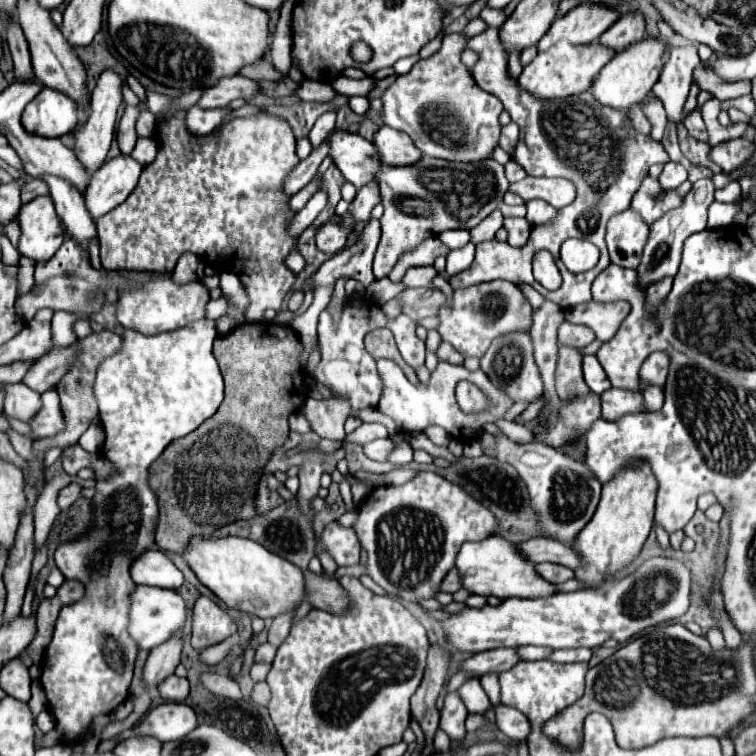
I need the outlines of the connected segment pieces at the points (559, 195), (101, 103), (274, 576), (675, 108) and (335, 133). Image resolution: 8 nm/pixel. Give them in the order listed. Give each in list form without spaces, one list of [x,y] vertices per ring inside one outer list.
[[[525,177],[519,183],[511,183],[509,191],[519,195],[525,203],[531,199],[543,199],[555,209],[569,205],[575,199],[575,185],[569,179],[539,179]]]
[[[111,69],[103,71],[97,81],[97,87],[93,89],[93,95],[91,95],[91,115],[89,115],[87,123],[75,133],[75,143],[71,147],[89,175],[93,175],[107,159],[107,151],[115,137],[115,117],[117,117],[117,109],[119,109],[121,101],[123,101],[123,95],[121,95],[119,75]]]
[[[195,535],[181,557],[197,579],[231,609],[241,609],[261,619],[273,619],[279,611],[289,611],[301,603],[303,571],[247,537]]]
[[[695,45],[673,47],[665,59],[659,81],[653,85],[655,97],[661,99],[669,119],[683,121],[683,105],[689,95],[689,85],[693,79],[693,69],[699,65],[699,55]]]
[[[333,129],[327,135],[329,141],[329,157],[343,173],[347,181],[351,181],[357,189],[371,183],[375,171],[379,171],[379,157],[375,155],[375,147],[371,141],[363,139],[357,133]]]

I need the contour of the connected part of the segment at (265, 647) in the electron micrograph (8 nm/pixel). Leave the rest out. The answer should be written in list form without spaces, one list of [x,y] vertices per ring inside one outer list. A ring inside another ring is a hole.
[[[263,643],[263,645],[259,645],[259,649],[257,649],[255,661],[257,661],[257,663],[259,663],[259,661],[273,661],[275,653],[277,653],[277,649],[271,647],[271,643]]]

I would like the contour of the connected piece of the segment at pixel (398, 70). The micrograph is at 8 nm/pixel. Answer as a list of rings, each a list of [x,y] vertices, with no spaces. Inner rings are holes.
[[[418,54],[411,57],[402,58],[394,64],[394,71],[397,75],[404,75],[408,73],[413,65],[419,60],[420,57]]]

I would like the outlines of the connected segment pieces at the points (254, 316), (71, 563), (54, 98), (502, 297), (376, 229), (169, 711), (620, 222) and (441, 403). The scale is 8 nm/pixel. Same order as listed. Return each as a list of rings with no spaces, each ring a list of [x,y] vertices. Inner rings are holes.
[[[259,111],[249,117],[233,119],[219,135],[211,133],[197,137],[185,129],[183,117],[185,113],[179,113],[165,127],[155,131],[153,137],[159,143],[157,159],[143,169],[137,189],[127,197],[127,201],[115,207],[115,211],[109,211],[103,219],[97,219],[101,265],[109,271],[171,273],[183,251],[199,255],[209,265],[237,267],[239,255],[243,255],[237,275],[249,297],[246,321],[263,321],[265,309],[271,307],[281,311],[281,303],[295,283],[295,273],[283,265],[283,257],[293,249],[295,239],[285,233],[285,225],[293,213],[287,211],[289,199],[281,191],[283,179],[299,161],[295,155],[293,129],[285,119],[269,111]]]
[[[213,319],[191,321],[181,329],[159,335],[145,335],[133,329],[125,329],[121,349],[103,359],[97,369],[93,395],[99,407],[99,419],[105,429],[103,455],[115,467],[115,473],[109,479],[95,483],[95,495],[91,499],[91,529],[87,533],[81,533],[77,539],[63,543],[55,551],[55,563],[65,579],[81,581],[85,595],[81,601],[61,609],[53,641],[49,643],[41,665],[41,685],[49,701],[49,711],[57,721],[55,729],[67,743],[81,741],[97,717],[109,715],[119,703],[127,699],[135,657],[139,653],[137,643],[127,631],[131,593],[137,587],[137,583],[131,579],[131,565],[137,557],[143,555],[143,551],[149,551],[155,545],[155,527],[159,517],[157,497],[149,485],[149,467],[173,439],[185,437],[195,431],[221,405],[223,377],[213,357],[215,337],[217,321]]]
[[[43,87],[41,93],[25,107],[23,125],[31,133],[43,137],[63,137],[71,133],[79,123],[77,103],[55,89]]]
[[[497,279],[467,289],[453,291],[451,303],[443,303],[437,311],[437,331],[443,341],[451,343],[463,357],[481,359],[495,337],[527,331],[531,327],[531,307],[527,305],[521,289],[509,281]]]
[[[369,219],[357,245],[327,259],[313,275],[313,291],[321,285],[333,285],[339,277],[351,277],[369,287],[375,281],[373,255],[379,243],[381,227],[377,219]]]
[[[161,703],[131,729],[131,735],[155,737],[163,743],[179,741],[197,727],[195,711],[185,703]]]
[[[627,209],[607,225],[607,247],[611,263],[619,267],[637,267],[639,255],[643,251],[643,243],[647,243],[649,227],[635,215],[635,211]]]
[[[379,359],[377,369],[379,369],[379,375],[383,377],[383,383],[385,383],[385,389],[383,389],[383,395],[379,399],[377,409],[383,415],[391,417],[403,433],[421,433],[427,427],[437,425],[437,427],[443,427],[451,437],[459,439],[459,443],[467,443],[469,439],[477,437],[477,431],[485,423],[493,423],[497,419],[503,419],[505,411],[511,407],[511,399],[507,399],[507,395],[503,395],[503,391],[495,391],[495,387],[491,387],[491,381],[487,379],[487,375],[481,369],[479,371],[467,371],[465,367],[439,361],[435,371],[431,373],[427,385],[423,385],[423,383],[413,385],[403,375],[403,371],[389,359]],[[461,379],[465,379],[469,383],[475,383],[487,395],[489,407],[485,411],[481,411],[481,413],[463,413],[461,411],[461,407],[455,399],[455,387]]]

